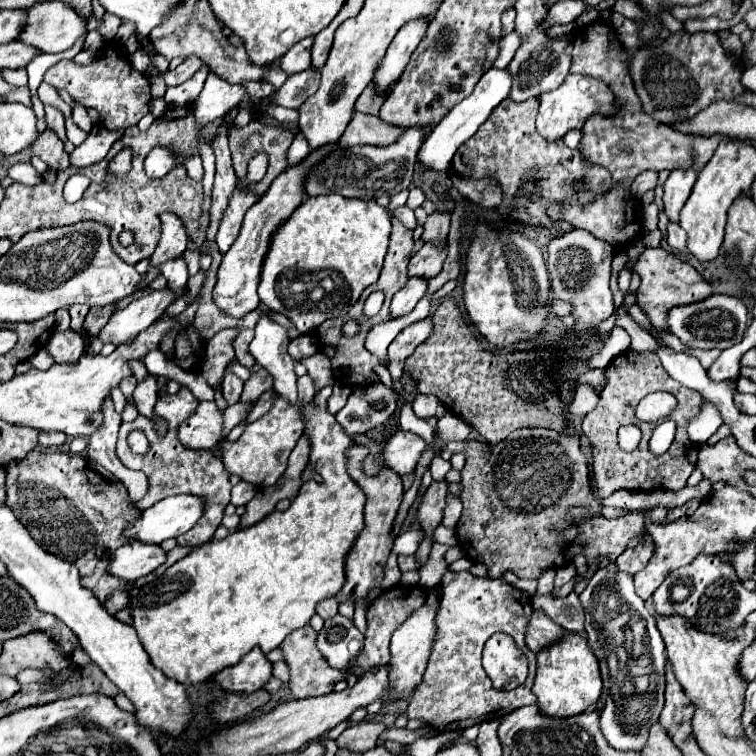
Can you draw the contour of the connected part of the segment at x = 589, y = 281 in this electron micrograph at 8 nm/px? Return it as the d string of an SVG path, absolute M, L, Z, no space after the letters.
M576 228L548 242L546 266L550 274L552 294L554 298L572 304L572 316L576 320L574 326L588 338L594 338L598 326L614 312L614 294L610 288L612 258L612 246L608 242L602 242L600 238L594 238L594 234L590 234L588 230Z

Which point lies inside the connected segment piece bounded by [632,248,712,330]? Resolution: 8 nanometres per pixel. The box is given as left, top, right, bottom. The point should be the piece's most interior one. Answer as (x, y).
(666, 282)

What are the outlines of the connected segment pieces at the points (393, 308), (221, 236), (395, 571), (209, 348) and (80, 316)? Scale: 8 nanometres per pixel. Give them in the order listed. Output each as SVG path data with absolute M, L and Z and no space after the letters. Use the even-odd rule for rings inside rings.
M410 278L408 284L398 290L392 298L392 304L390 304L390 314L392 318L400 318L404 314L410 314L416 306L416 302L426 294L428 290L428 280L426 278Z
M240 188L234 190L230 202L228 202L228 208L224 212L224 218L222 218L222 224L220 224L220 230L218 230L218 236L216 236L216 244L220 248L222 254L226 254L226 250L232 246L232 242L236 240L238 232L240 232L240 224L242 224L242 218L246 214L246 210L258 200L256 194L248 194Z
M392 554L390 558L388 558L388 566L386 566L386 576L384 576L384 580L382 580L382 588L384 590L388 590L388 588L392 588L394 584L398 584L400 582L400 576L402 576L402 572L400 572L400 568L398 568L398 562L396 562L396 554Z
M220 330L212 340L206 342L206 354L200 366L200 374L216 390L218 383L224 374L224 366L228 360L234 358L232 340L236 336L236 330Z
M74 304L74 306L70 306L70 316L72 316L70 328L72 328L72 330L78 330L78 332L86 338L86 342L88 342L90 338L88 338L88 334L82 330L82 322L84 322L86 312L88 312L88 306L82 306L82 304Z

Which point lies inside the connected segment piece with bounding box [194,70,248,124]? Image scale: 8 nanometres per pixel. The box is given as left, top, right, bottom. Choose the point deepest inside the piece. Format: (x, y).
(217, 99)

